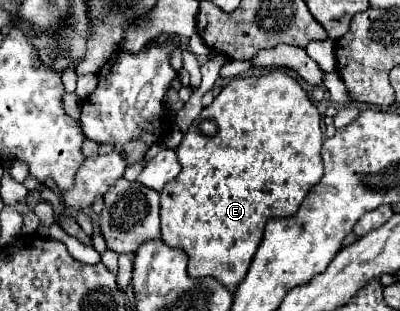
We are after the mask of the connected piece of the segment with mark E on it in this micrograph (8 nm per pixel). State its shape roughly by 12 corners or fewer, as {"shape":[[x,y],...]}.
{"shape":[[273,69],[191,123],[161,239],[237,287],[323,177],[321,113]]}

